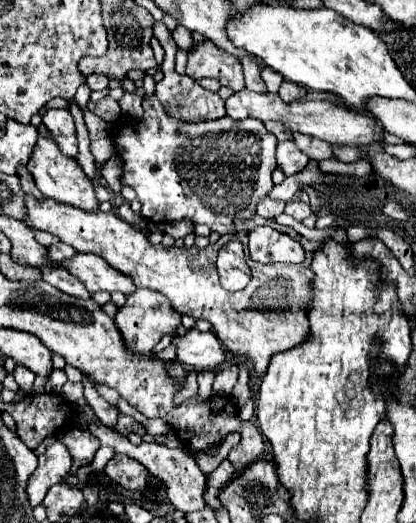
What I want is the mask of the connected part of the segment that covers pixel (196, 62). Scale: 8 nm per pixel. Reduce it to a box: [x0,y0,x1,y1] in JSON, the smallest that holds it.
[186,41,244,91]

